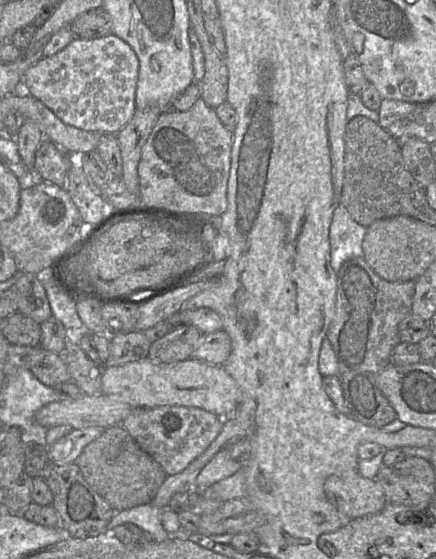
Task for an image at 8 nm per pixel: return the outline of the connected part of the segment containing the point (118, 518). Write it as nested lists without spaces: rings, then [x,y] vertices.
[[[144,504],[127,510],[116,511],[104,534],[111,534],[114,528],[119,525],[132,523],[144,532],[148,541],[164,541],[168,536],[161,520],[164,510],[152,504]]]

